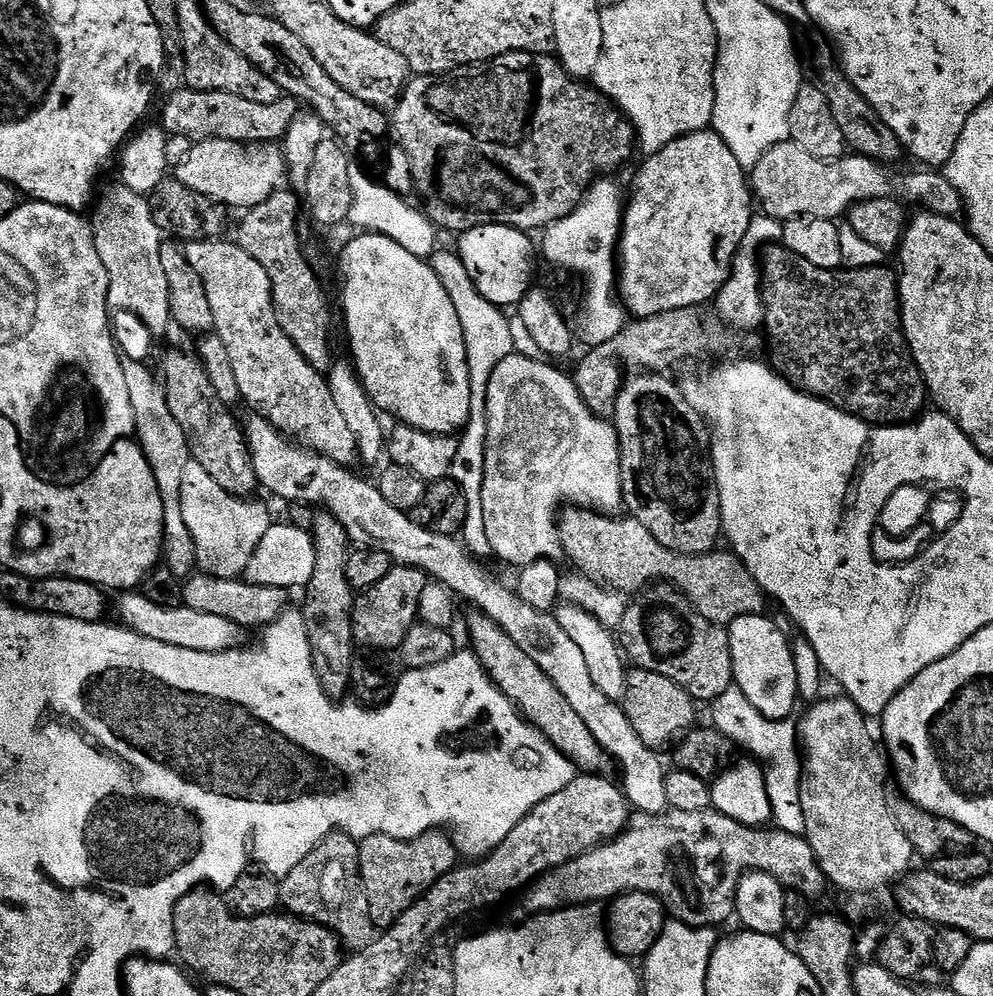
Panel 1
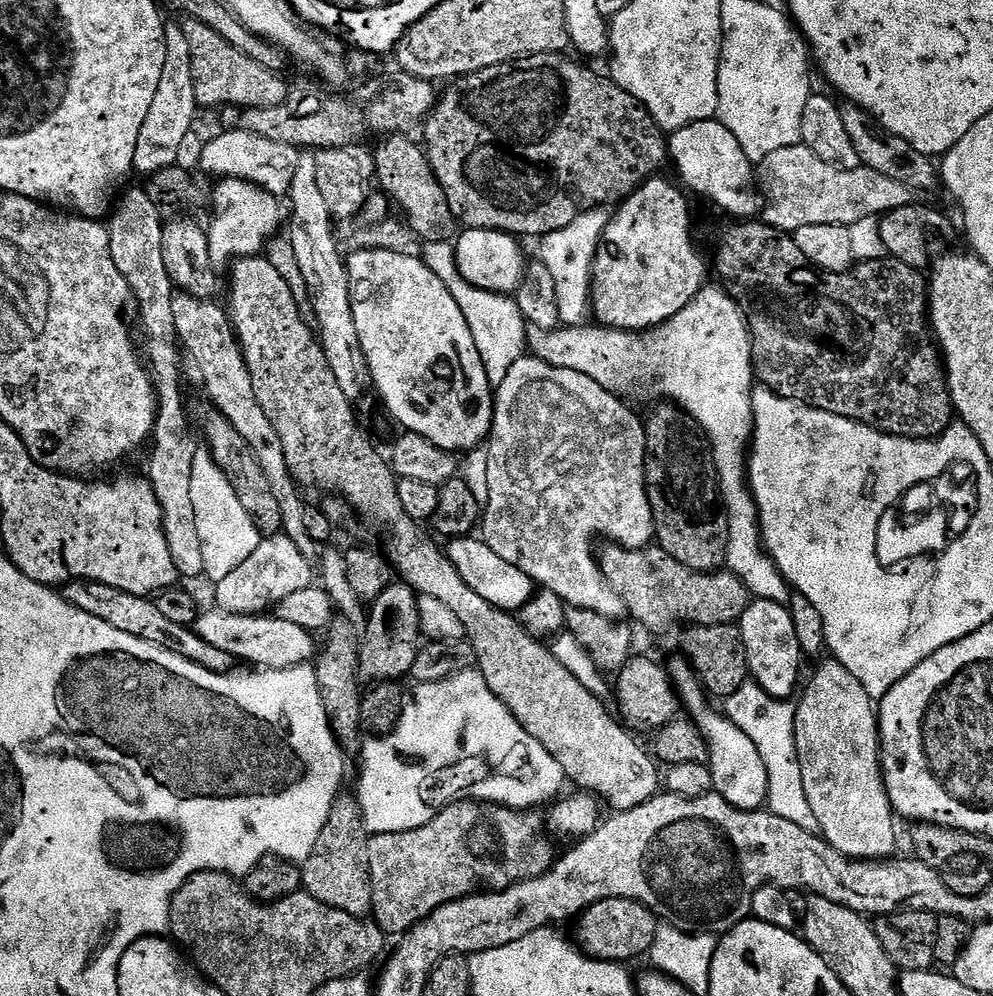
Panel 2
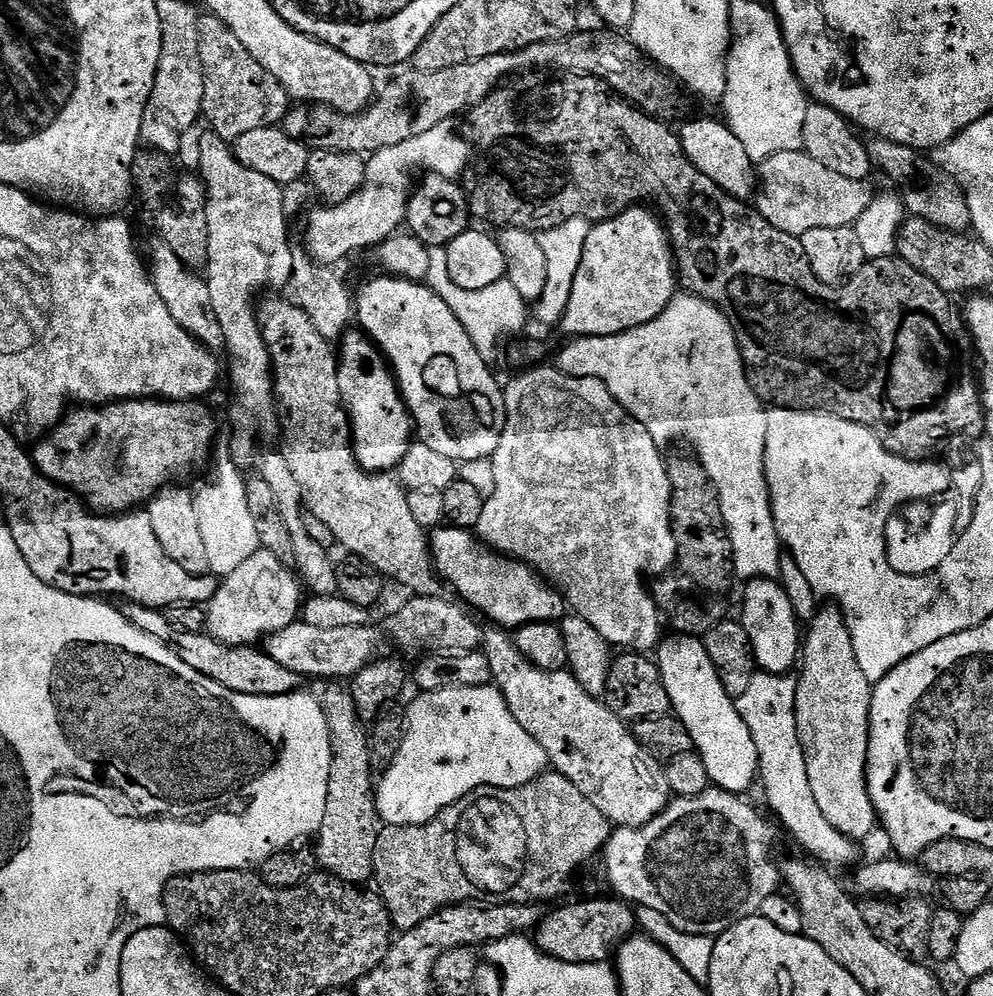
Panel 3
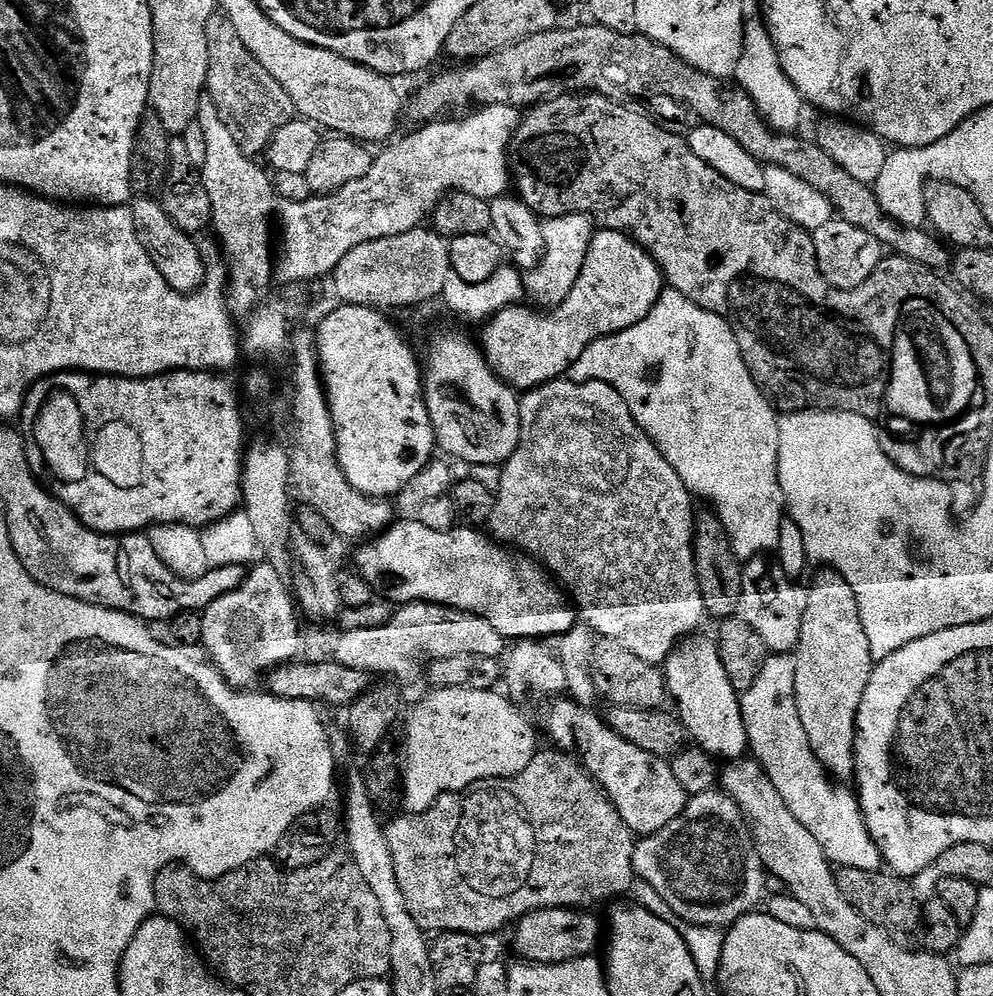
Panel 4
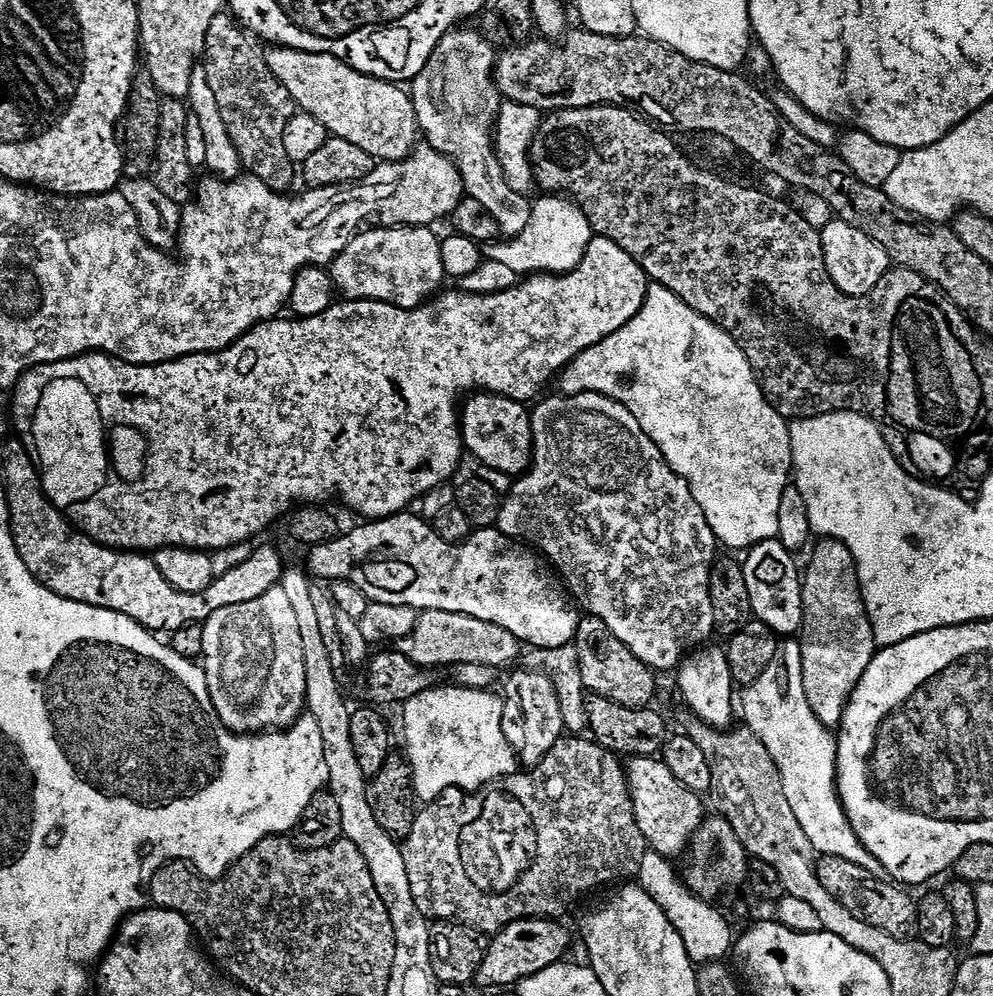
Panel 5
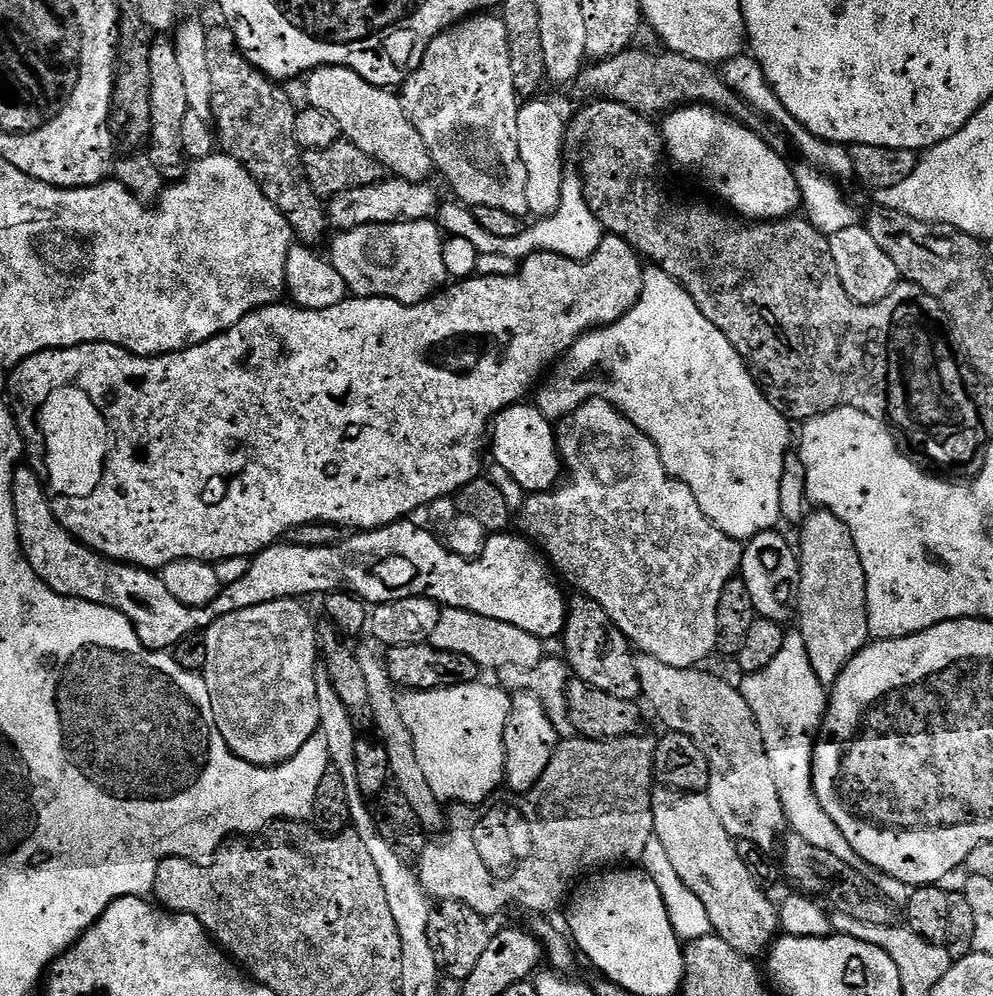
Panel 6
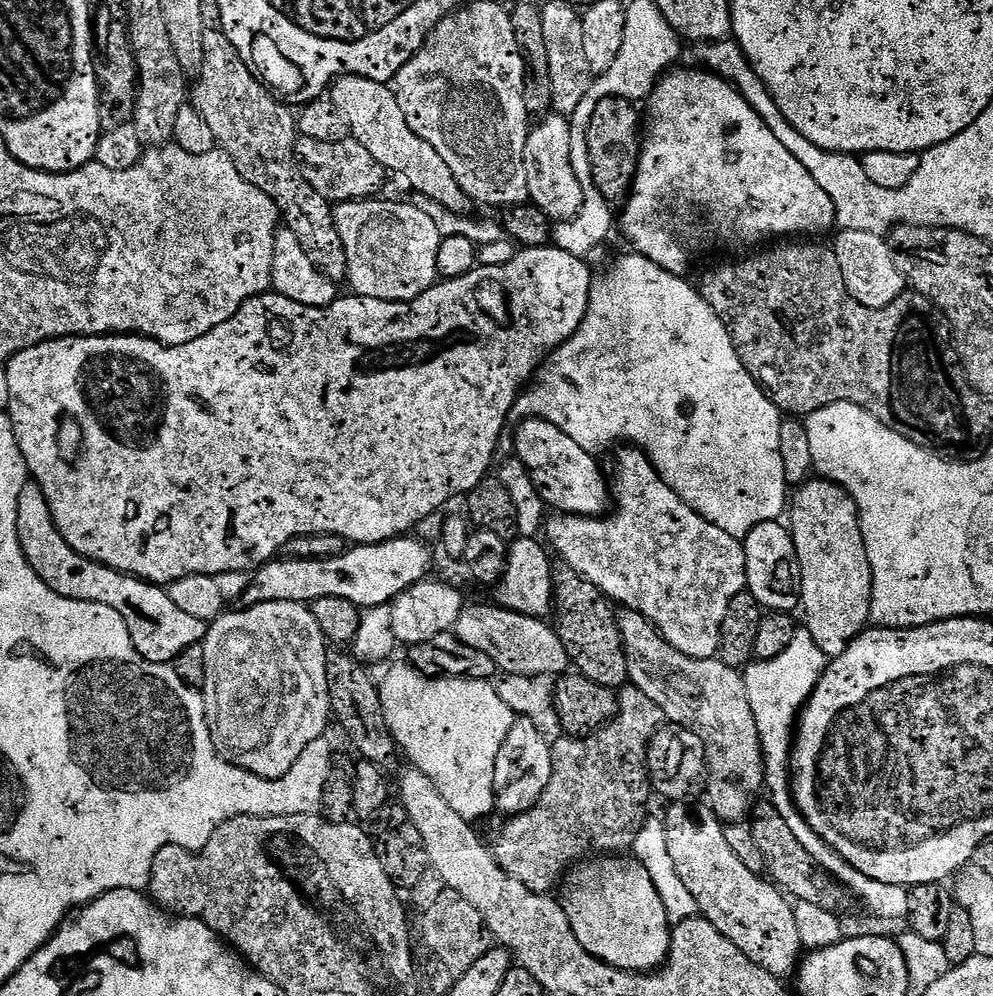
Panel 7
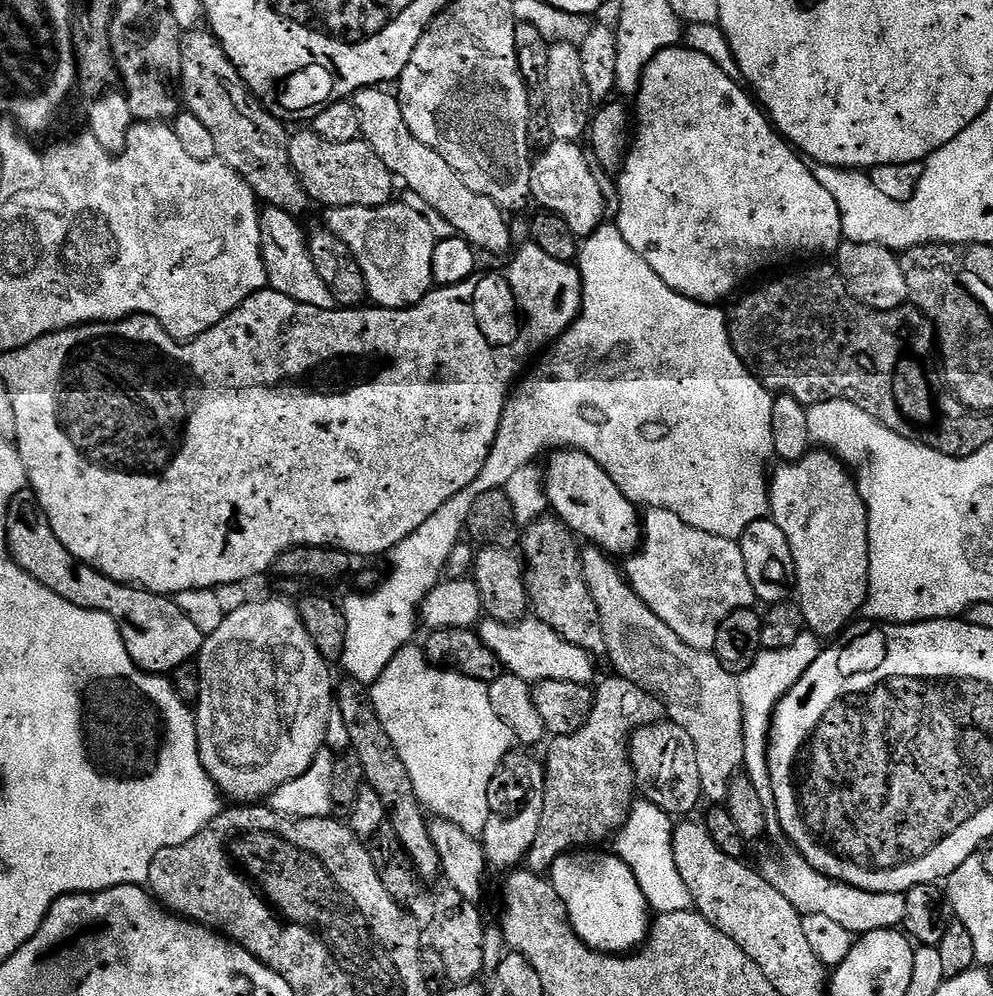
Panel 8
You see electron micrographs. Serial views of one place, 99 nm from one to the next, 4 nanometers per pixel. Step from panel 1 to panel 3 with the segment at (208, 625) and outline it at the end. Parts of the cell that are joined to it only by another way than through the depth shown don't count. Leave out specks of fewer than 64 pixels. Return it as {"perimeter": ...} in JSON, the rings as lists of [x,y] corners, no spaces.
{"perimeter":[[[297,622],[267,637],[266,651],[270,658],[274,658],[274,662],[286,666],[286,670],[294,670],[302,678],[317,676],[323,682],[344,682],[377,659],[380,636],[372,627],[371,623],[366,623],[362,626],[322,630],[319,626]]]}

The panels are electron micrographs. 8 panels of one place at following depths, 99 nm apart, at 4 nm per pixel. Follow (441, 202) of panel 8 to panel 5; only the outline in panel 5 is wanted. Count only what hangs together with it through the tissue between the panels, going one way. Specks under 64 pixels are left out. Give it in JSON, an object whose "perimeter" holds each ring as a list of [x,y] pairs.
{"perimeter":[[[272,46],[264,52],[264,60],[274,78],[290,90],[297,109],[318,118],[326,126],[329,137],[337,136],[359,146],[378,162],[404,160],[417,147],[412,97],[400,89],[403,87],[399,83],[362,74],[330,54]]]}

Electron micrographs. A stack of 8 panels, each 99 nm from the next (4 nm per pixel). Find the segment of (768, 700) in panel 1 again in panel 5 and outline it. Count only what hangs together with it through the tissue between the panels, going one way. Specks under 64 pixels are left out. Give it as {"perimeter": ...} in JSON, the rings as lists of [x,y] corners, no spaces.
{"perimeter":[[[779,538],[767,540],[761,544],[754,545],[753,548],[747,549],[743,557],[744,573],[746,574],[746,587],[750,590],[750,606],[755,619],[763,622],[770,630],[774,630],[777,637],[792,638],[799,633],[804,626],[804,603],[802,602],[802,572],[798,567],[796,569],[797,557],[782,546]]]}

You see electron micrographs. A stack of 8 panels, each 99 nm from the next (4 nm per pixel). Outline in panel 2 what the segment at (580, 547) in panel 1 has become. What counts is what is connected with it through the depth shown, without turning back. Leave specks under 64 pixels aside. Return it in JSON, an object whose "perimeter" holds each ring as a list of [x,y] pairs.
{"perimeter":[[[608,542],[603,545],[604,549],[599,549],[598,559],[600,562],[600,569],[610,582],[612,588],[620,595],[624,602],[627,615],[633,616],[638,623],[644,628],[649,628],[652,632],[660,632],[663,628],[668,628],[671,624],[688,624],[687,626],[695,626],[701,628],[702,626],[718,626],[719,624],[736,624],[739,621],[741,614],[747,610],[750,603],[750,593],[748,587],[744,584],[742,578],[735,575],[733,572],[727,570],[717,570],[714,572],[695,572],[690,566],[682,566],[682,562],[678,562],[674,558],[670,558],[670,554],[666,554],[666,550],[659,546],[649,546],[647,548],[624,548],[621,544],[615,542]]]}

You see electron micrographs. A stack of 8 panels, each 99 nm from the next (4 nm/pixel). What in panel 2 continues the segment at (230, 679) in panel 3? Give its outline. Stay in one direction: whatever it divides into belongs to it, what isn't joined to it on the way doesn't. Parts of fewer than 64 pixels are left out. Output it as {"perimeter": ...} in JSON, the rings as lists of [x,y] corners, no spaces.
{"perimeter":[[[72,580],[63,585],[62,595],[70,606],[86,610],[86,614],[94,614],[94,618],[102,618],[102,622],[110,622],[114,630],[123,630],[125,634],[134,634],[134,638],[162,646],[211,672],[233,671],[234,661],[226,650],[218,650],[210,646],[210,642],[202,642],[199,634],[189,627],[170,622],[170,618],[164,617],[162,610],[158,610],[155,599],[130,594],[126,590],[118,590],[118,586],[106,586],[93,580]]]}

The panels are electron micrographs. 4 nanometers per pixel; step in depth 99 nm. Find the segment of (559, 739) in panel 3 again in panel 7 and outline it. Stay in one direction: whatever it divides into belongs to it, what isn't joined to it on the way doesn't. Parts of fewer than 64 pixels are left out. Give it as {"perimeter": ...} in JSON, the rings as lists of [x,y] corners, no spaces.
{"perimeter":[[[676,802],[669,808],[672,809],[662,816],[666,830],[666,847],[670,850],[674,870],[678,870],[678,878],[682,878],[686,890],[694,894],[699,915],[709,920],[719,932],[726,934],[726,938],[730,938],[730,942],[734,942],[734,946],[738,946],[738,950],[742,950],[742,954],[746,954],[750,962],[762,966],[762,970],[766,970],[771,976],[787,978],[791,972],[793,975],[802,960],[802,945],[789,897],[771,879],[765,878],[759,871],[751,872],[744,865],[743,858],[732,849],[732,844],[724,833],[725,825],[709,807],[700,802]]]}

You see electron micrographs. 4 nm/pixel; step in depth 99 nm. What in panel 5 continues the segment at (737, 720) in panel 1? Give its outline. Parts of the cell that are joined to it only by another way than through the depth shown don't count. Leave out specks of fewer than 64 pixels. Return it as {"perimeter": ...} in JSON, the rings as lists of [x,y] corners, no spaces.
{"perimeter":[[[796,638],[780,640],[778,654],[774,654],[774,662],[758,678],[758,682],[747,685],[744,692],[744,720],[743,723],[761,739],[762,745],[774,758],[774,766],[778,766],[778,774],[782,778],[782,790],[786,790],[786,799],[790,802],[790,810],[794,810],[794,818],[798,818],[802,830],[806,830],[806,838],[810,838],[812,847],[820,856],[837,856],[846,858],[846,862],[854,862],[854,866],[862,866],[874,878],[889,879],[886,866],[862,846],[858,834],[850,826],[836,789],[836,736],[810,710],[810,702],[806,702],[806,690],[802,686],[802,654],[800,641]]]}

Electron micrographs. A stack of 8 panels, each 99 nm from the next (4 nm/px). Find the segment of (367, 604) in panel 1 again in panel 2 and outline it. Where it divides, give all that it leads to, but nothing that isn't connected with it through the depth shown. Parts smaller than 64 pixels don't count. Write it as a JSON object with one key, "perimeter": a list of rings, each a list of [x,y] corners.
{"perimeter":[[[393,582],[389,588],[382,590],[378,598],[371,601],[366,619],[362,624],[360,634],[360,679],[372,684],[381,684],[384,680],[403,681],[409,675],[414,666],[414,658],[418,658],[418,650],[422,643],[420,619],[418,618],[418,593],[403,582]]]}

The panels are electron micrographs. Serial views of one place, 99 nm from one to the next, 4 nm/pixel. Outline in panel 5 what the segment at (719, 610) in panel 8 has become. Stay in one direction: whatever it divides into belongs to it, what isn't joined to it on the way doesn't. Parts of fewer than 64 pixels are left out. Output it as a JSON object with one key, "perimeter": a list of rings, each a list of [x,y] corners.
{"perimeter":[[[587,392],[577,396],[555,395],[549,400],[541,399],[535,405],[537,408],[531,409],[532,464],[528,467],[528,471],[513,483],[516,485],[503,497],[496,527],[512,540],[519,540],[535,549],[558,573],[573,601],[587,615],[596,616],[602,622],[606,622],[614,638],[621,640],[647,668],[660,674],[663,674],[667,668],[679,669],[682,658],[688,656],[693,650],[707,645],[711,641],[708,639],[716,632],[714,606],[710,606],[710,574],[712,565],[718,559],[718,553],[716,553],[718,541],[710,530],[710,522],[706,522],[706,514],[702,514],[702,506],[694,502],[694,494],[690,494],[688,483],[668,465],[666,458],[658,450],[658,446],[654,446],[646,430],[638,426],[638,418],[630,414],[627,406],[597,392]]]}

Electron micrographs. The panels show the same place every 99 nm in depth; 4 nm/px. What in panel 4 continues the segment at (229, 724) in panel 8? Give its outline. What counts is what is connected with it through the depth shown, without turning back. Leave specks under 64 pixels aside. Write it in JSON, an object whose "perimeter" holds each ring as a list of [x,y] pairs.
{"perimeter":[[[257,563],[245,575],[244,584],[238,586],[238,590],[218,598],[218,602],[204,609],[202,648],[208,651],[207,659],[224,677],[228,687],[251,689],[248,688],[251,684],[259,680],[261,683],[273,669],[281,664],[291,664],[299,657],[296,656],[299,652],[301,655],[302,632],[300,636],[296,614],[298,616],[298,608],[285,577],[280,576],[269,563]]]}

